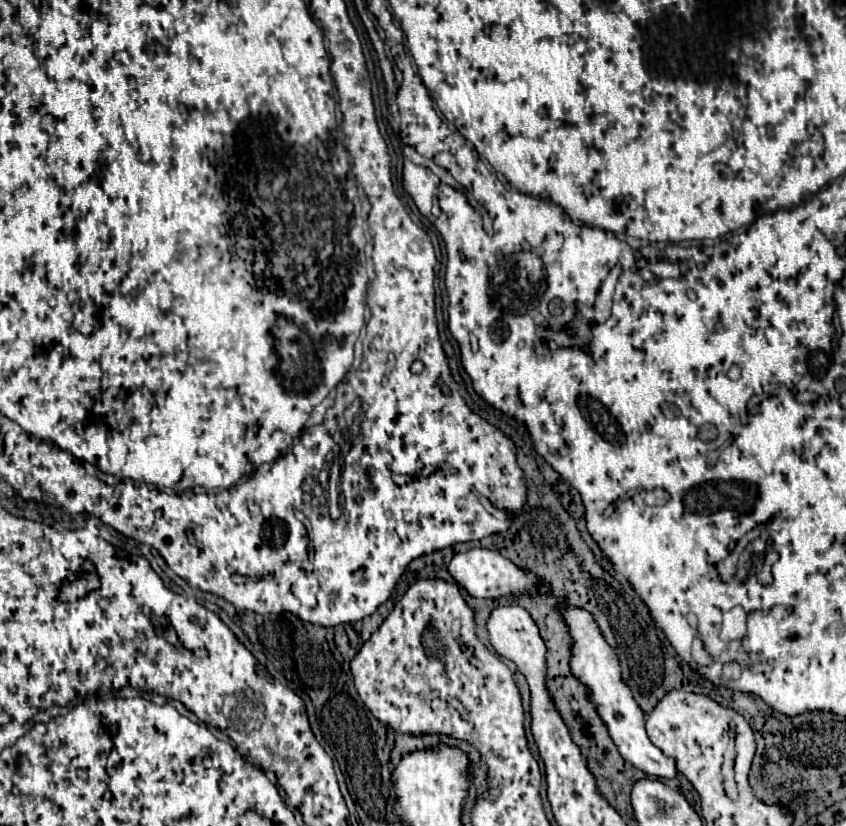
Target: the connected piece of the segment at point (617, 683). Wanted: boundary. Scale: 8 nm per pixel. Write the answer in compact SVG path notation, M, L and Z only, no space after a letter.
M559 599L557 607L563 607L563 619L571 635L571 673L581 685L587 687L591 703L595 705L595 711L601 717L601 721L607 725L609 735L615 741L621 757L651 777L675 777L675 761L665 757L663 751L649 741L645 731L645 715L641 707L637 707L637 701L633 699L629 685L625 683L625 679L621 679L621 663L617 663L617 655L613 655L613 649L609 647L609 643L605 643L601 629L597 627L597 623L593 623L593 615L589 615L589 611L581 611L579 607L569 607L565 599Z

